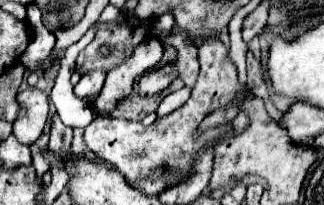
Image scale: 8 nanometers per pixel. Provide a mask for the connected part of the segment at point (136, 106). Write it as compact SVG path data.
M176 79L172 85L168 85L168 89L164 89L162 93L158 93L156 97L150 97L150 101L148 99L144 99L144 97L140 97L140 95L132 95L128 101L124 101L124 103L120 103L118 105L118 109L114 111L114 117L126 117L126 119L132 119L132 121L140 121L140 119L144 119L148 113L155 112L154 109L157 108L161 100L168 95L168 93L172 93L172 91L178 91L184 87L184 83L180 81L180 79Z

